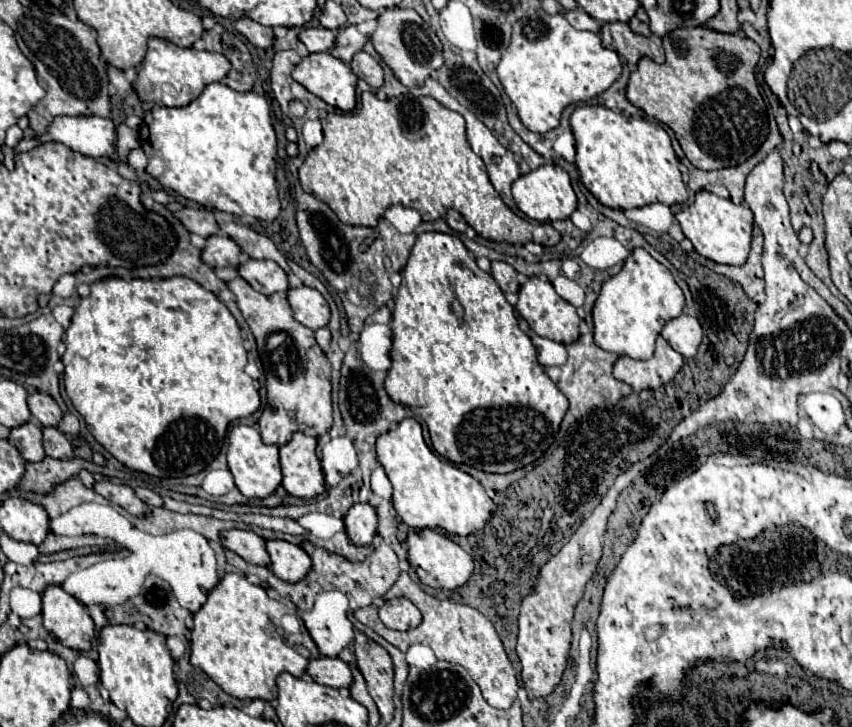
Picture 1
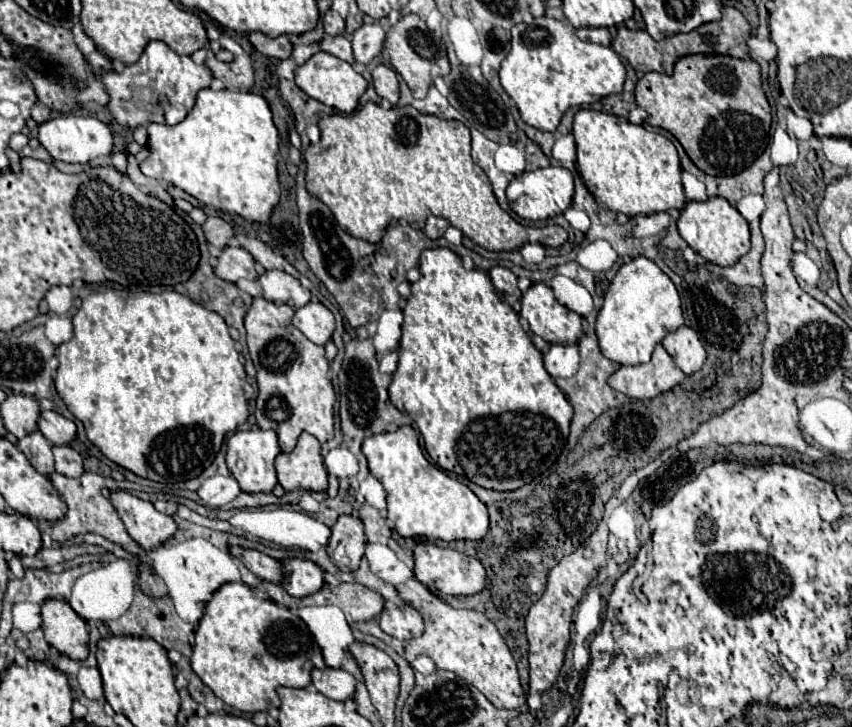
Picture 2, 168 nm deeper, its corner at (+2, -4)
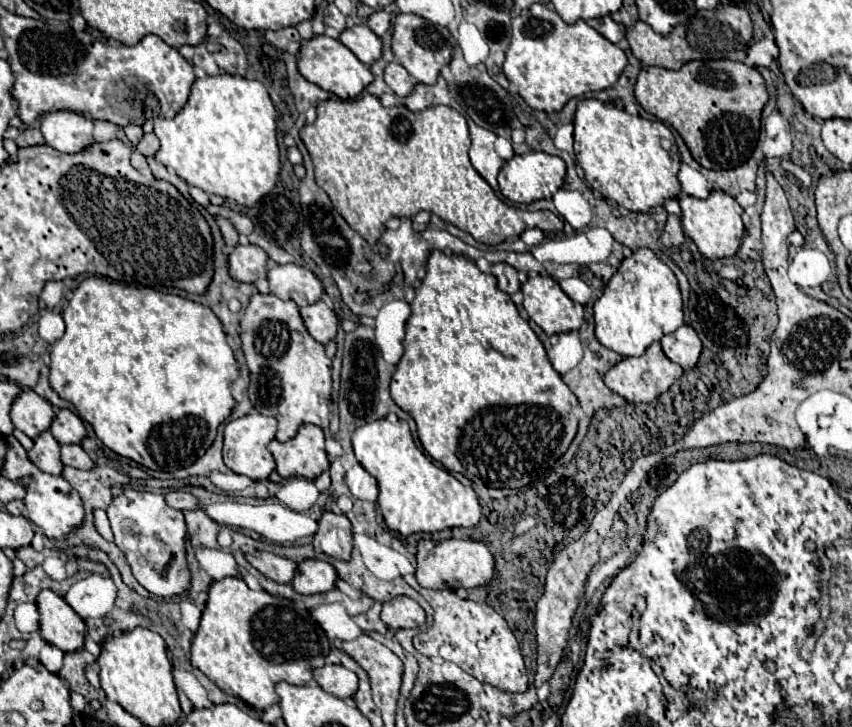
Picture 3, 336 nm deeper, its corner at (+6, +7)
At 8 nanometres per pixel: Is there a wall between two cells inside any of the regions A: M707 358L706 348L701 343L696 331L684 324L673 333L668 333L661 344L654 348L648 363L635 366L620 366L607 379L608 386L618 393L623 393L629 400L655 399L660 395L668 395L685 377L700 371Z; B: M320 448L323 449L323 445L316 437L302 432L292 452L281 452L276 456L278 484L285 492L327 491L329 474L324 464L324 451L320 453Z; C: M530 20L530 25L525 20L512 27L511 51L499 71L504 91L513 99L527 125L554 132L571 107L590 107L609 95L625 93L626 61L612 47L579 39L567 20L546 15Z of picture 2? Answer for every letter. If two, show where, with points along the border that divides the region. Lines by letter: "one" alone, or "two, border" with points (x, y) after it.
A: two, border (661, 343), (673, 362), (687, 375)
B: one
C: one

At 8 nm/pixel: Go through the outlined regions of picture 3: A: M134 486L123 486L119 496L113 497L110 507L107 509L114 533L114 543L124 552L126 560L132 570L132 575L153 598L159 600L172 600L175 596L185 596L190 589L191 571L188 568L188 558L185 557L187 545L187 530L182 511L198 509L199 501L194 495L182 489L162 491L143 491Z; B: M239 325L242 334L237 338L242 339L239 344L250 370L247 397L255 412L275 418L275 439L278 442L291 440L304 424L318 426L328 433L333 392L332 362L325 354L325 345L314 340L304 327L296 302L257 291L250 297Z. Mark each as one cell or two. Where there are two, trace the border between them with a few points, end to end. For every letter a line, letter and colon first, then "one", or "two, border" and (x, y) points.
A: two, border (164, 492), (164, 499), (181, 511)
B: one

